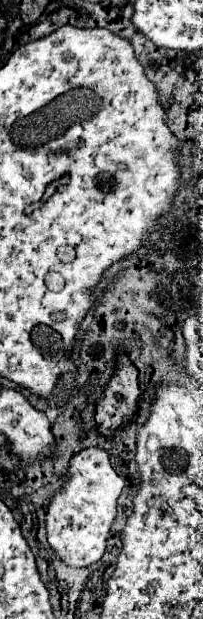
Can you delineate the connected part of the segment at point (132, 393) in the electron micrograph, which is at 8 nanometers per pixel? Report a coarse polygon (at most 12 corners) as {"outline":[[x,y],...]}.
{"outline":[[128,354],[96,406],[110,436],[138,410],[138,370]]}

